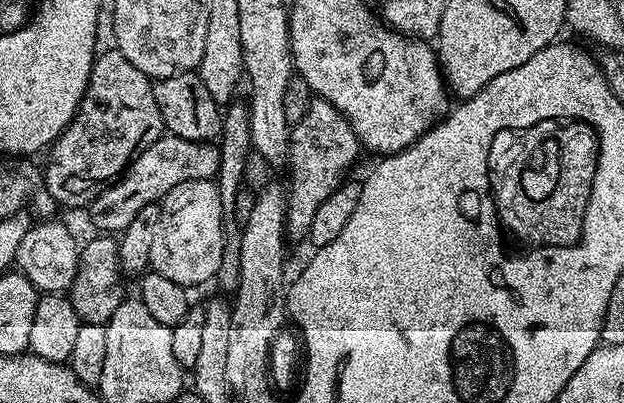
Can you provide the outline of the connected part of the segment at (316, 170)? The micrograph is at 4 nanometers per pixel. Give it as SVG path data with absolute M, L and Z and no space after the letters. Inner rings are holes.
M315 97L312 98L309 109L301 121L294 123L291 129L291 140L287 150L286 162L291 163L291 191L286 192L287 196L287 226L286 234L300 235L306 237L309 233L309 225L313 225L313 213L317 213L317 205L329 197L344 182L347 170L355 163L355 158L361 154L359 139L353 133L346 117L339 112L329 101Z

